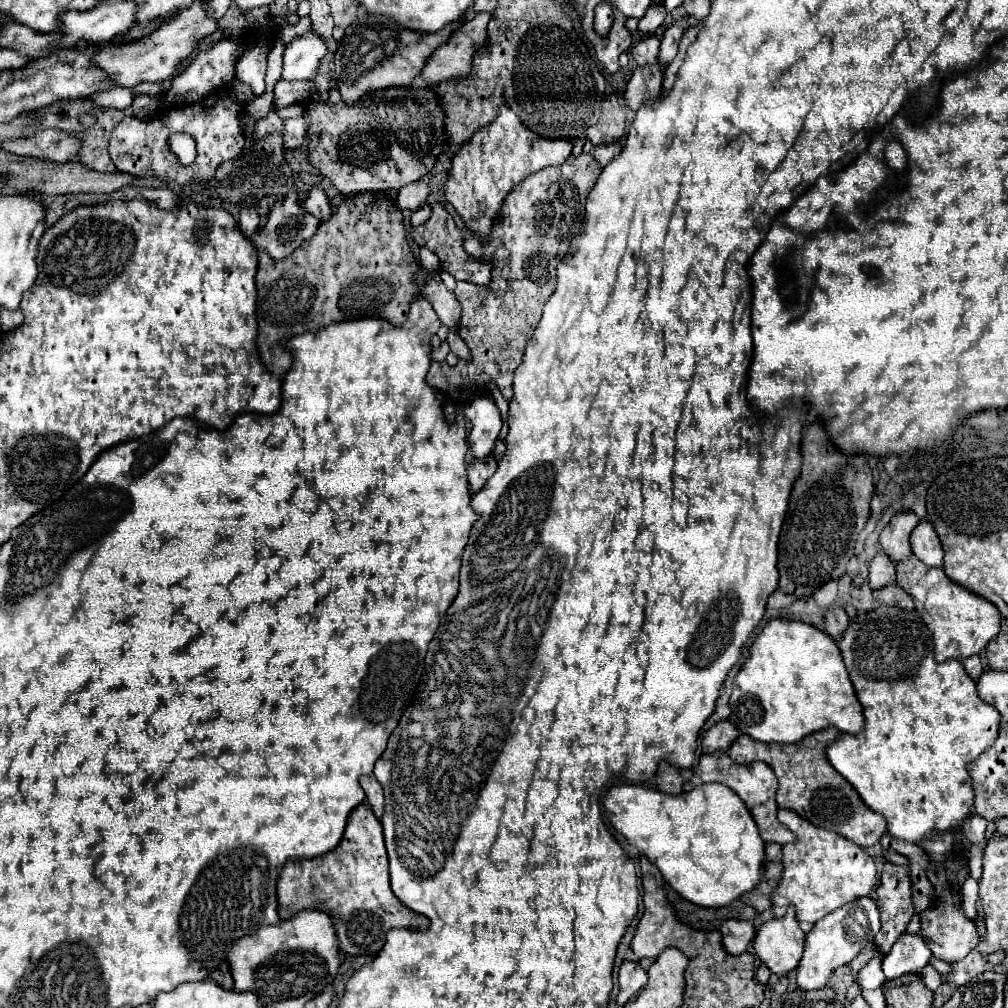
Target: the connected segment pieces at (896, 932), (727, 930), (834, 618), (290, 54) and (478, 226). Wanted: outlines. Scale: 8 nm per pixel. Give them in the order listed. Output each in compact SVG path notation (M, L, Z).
M885 862L877 886L877 906L881 912L881 930L875 936L875 946L881 954L889 952L893 942L905 932L913 916L911 874L907 868Z
M725 920L719 928L723 936L725 950L729 954L743 954L747 952L751 940L755 938L755 924L751 920Z
M833 608L833 610L825 612L825 632L829 636L833 636L835 640L841 638L841 634L847 630L849 622L851 620L843 608Z
M307 32L287 46L283 56L283 80L311 80L317 74L319 60L325 56L325 44L315 32Z
M501 106L495 122L473 134L453 156L451 172L445 182L445 198L459 212L465 226L481 240L487 240L507 194L533 172L563 164L571 156L571 148L573 144L567 140L549 140L529 132L513 110Z

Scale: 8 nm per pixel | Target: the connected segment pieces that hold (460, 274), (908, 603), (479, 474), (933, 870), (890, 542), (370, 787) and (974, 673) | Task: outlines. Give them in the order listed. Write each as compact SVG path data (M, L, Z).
M427 222L423 224L423 234L421 226L411 228L411 238L421 246L427 246L439 256L441 270L449 272L455 280L467 280L473 284L489 284L491 280L491 266L481 264L473 260L465 250L463 250L463 238L459 238L459 230L455 228L445 228L447 224L439 222Z
M889 586L889 588L879 588L873 592L875 598L883 604L889 604L889 606L901 606L905 610L915 610L915 604L913 604L913 598L899 586Z
M487 456L485 460L473 460L471 466L467 468L467 474L469 474L469 486L473 492L479 492L485 482L493 476L493 472L497 470L495 462L491 460L491 456Z
M949 856L949 862L943 868L929 866L927 876L935 886L935 900L931 906L921 914L921 930L929 938L929 946L935 958L945 960L945 962L959 962L963 960L977 944L979 944L979 934L975 928L975 922L967 920L965 914L961 912L961 884L967 876L967 868L959 864L953 856Z
M901 512L883 528L879 544L893 562L901 562L913 554L909 536L917 524L919 518L913 512Z
M371 774L361 776L359 782L361 782L361 788L363 788L365 794L367 794L367 800L369 800L375 816L381 818L381 816L383 816L383 788L381 788L381 784L379 784L377 778L371 776Z
M969 656L963 660L963 666L967 670L967 674L973 678L973 680L979 680L979 676L983 674L983 666L979 662L979 656Z

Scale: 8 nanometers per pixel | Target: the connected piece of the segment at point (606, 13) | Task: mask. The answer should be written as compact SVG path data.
M599 4L597 6L597 14L595 14L595 32L605 36L611 28L613 22L613 10L609 4Z

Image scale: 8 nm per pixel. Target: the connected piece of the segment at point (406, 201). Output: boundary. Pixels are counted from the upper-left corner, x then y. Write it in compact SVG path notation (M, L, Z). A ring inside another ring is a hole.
M424 181L411 182L411 184L407 184L398 190L397 206L401 211L405 209L416 211L423 206L428 195L429 188Z

